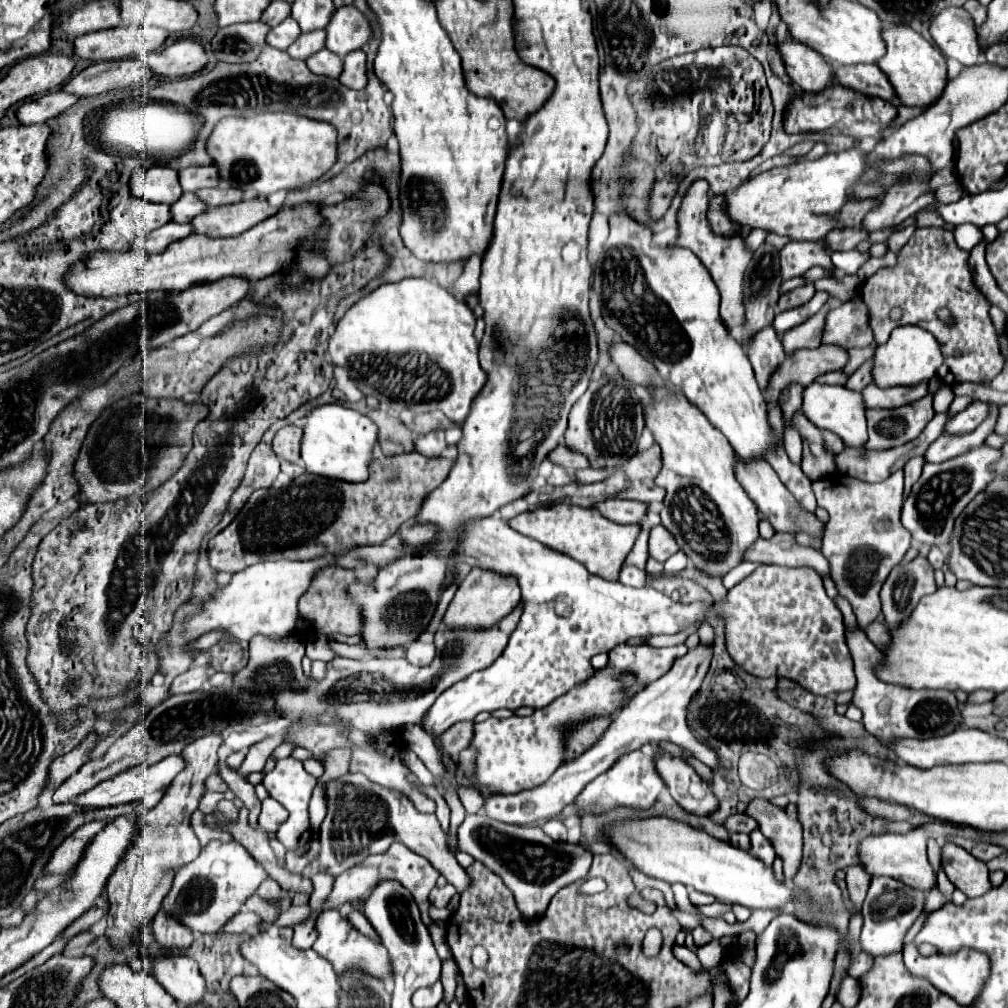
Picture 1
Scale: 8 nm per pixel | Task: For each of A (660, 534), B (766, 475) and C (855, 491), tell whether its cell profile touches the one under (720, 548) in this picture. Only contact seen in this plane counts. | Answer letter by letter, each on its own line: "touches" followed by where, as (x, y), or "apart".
A: touches (671, 534)
B: touches (744, 488)
C: apart

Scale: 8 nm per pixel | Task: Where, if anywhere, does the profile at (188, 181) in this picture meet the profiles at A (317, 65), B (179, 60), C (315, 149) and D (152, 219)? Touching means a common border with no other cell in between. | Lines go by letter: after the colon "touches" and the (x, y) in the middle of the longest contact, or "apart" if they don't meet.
A: apart
B: apart
C: touches (219, 173)
D: apart

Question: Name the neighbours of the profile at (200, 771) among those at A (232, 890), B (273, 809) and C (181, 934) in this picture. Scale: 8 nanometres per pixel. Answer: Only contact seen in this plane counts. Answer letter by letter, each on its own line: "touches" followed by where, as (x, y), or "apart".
A: touches (186, 864)
B: apart
C: touches (154, 915)

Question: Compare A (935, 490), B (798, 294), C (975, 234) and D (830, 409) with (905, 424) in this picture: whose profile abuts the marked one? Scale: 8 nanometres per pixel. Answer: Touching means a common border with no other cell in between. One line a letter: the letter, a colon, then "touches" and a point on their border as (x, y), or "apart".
A: apart
B: apart
C: apart
D: touches (867, 429)

